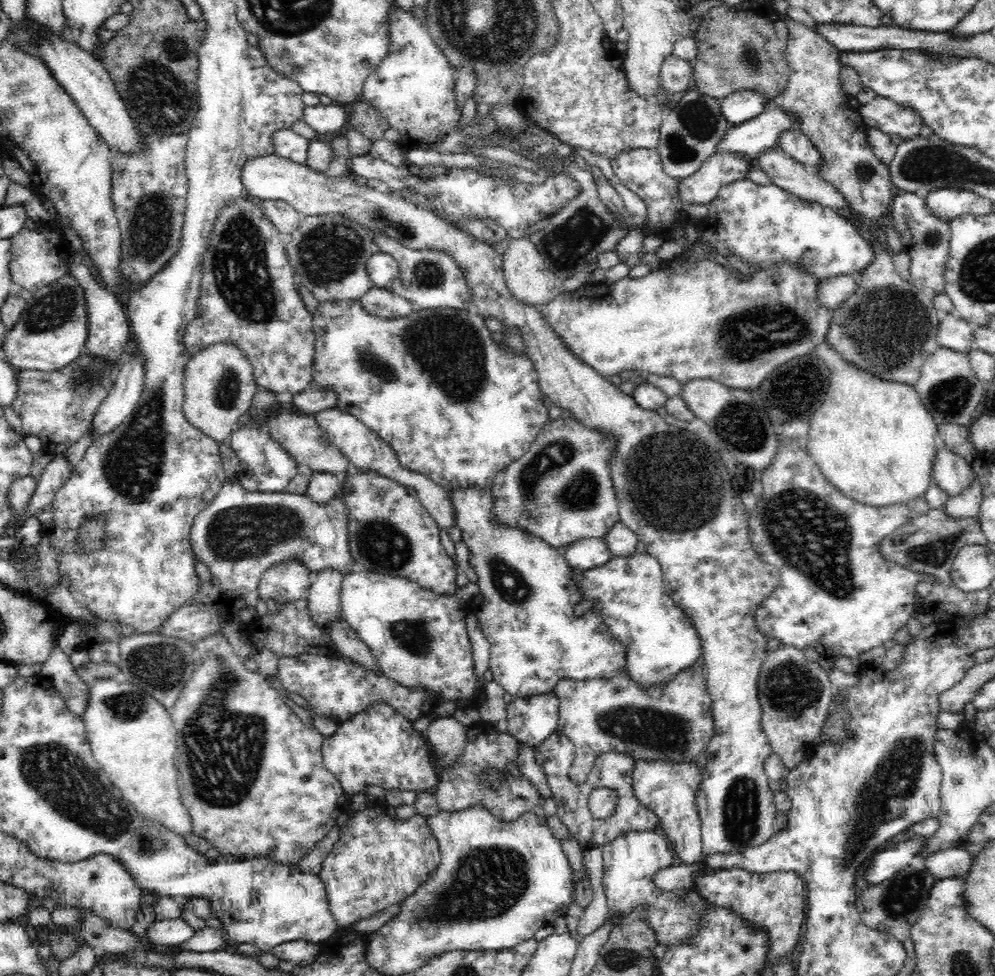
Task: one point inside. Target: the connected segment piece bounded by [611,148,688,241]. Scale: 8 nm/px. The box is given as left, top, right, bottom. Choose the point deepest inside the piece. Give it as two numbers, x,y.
641,170

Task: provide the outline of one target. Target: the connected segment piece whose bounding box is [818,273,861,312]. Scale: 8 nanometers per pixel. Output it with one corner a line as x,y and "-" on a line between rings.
859,273
828,278
819,284
819,300
834,312
835,308
838,308
848,296
854,294
854,290
858,290
860,280

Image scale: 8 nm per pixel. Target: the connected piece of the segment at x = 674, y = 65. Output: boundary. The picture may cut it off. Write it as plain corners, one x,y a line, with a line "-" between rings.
674,55
667,56
662,62
659,84
670,93
680,93
690,88
694,67
692,62

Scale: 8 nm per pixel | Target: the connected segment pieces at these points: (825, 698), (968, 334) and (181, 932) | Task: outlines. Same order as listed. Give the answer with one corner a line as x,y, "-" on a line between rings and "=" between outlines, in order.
783,644
774,652
768,654
760,670
759,699
762,709
763,729
770,741
773,754
780,756
784,767
792,770
801,765
805,757
810,754
814,740
818,738
826,713
829,712
830,704
837,689
831,684
825,669
817,662
808,662
803,650
791,645
=
950,313
940,322
936,340
939,347
968,353
974,340
974,326
=
182,917
177,919
154,921
148,928
147,936
149,942
155,946
180,946
190,940
196,930
188,925

